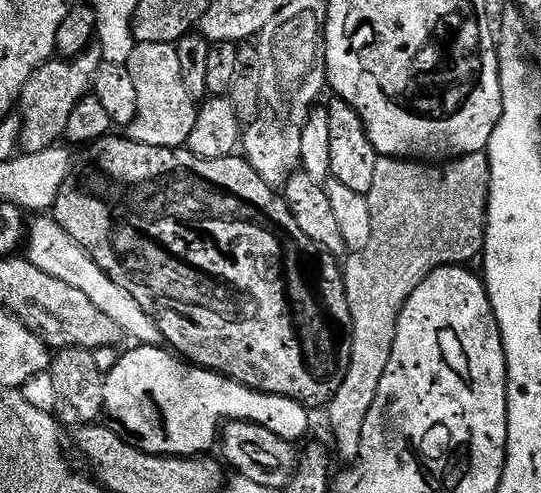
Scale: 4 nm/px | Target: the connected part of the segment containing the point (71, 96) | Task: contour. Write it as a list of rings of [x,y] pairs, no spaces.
[[[89,47],[77,57],[53,59],[36,68],[34,75],[30,75],[26,87],[20,93],[18,102],[18,116],[21,120],[18,145],[23,152],[46,151],[63,138],[70,111],[74,111],[80,100],[93,92],[96,73],[100,70],[101,64],[102,54],[99,48]]]

